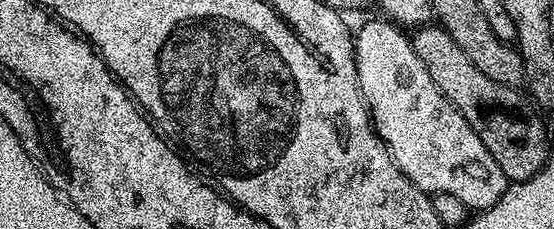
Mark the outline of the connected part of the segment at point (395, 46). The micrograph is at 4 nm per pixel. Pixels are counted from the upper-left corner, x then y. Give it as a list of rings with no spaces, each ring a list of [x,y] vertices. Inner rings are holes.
[[[388,19],[369,21],[361,30],[356,30],[353,38],[353,58],[357,68],[357,85],[361,88],[361,97],[369,107],[369,116],[373,122],[373,130],[379,139],[389,148],[395,167],[415,187],[424,193],[436,195],[446,193],[454,197],[461,205],[466,205],[469,211],[480,211],[491,207],[505,194],[511,182],[503,175],[503,167],[491,159],[491,151],[475,135],[475,131],[463,119],[463,115],[435,87],[427,67],[419,63],[419,55],[415,55],[412,40],[405,37],[400,28]]]

